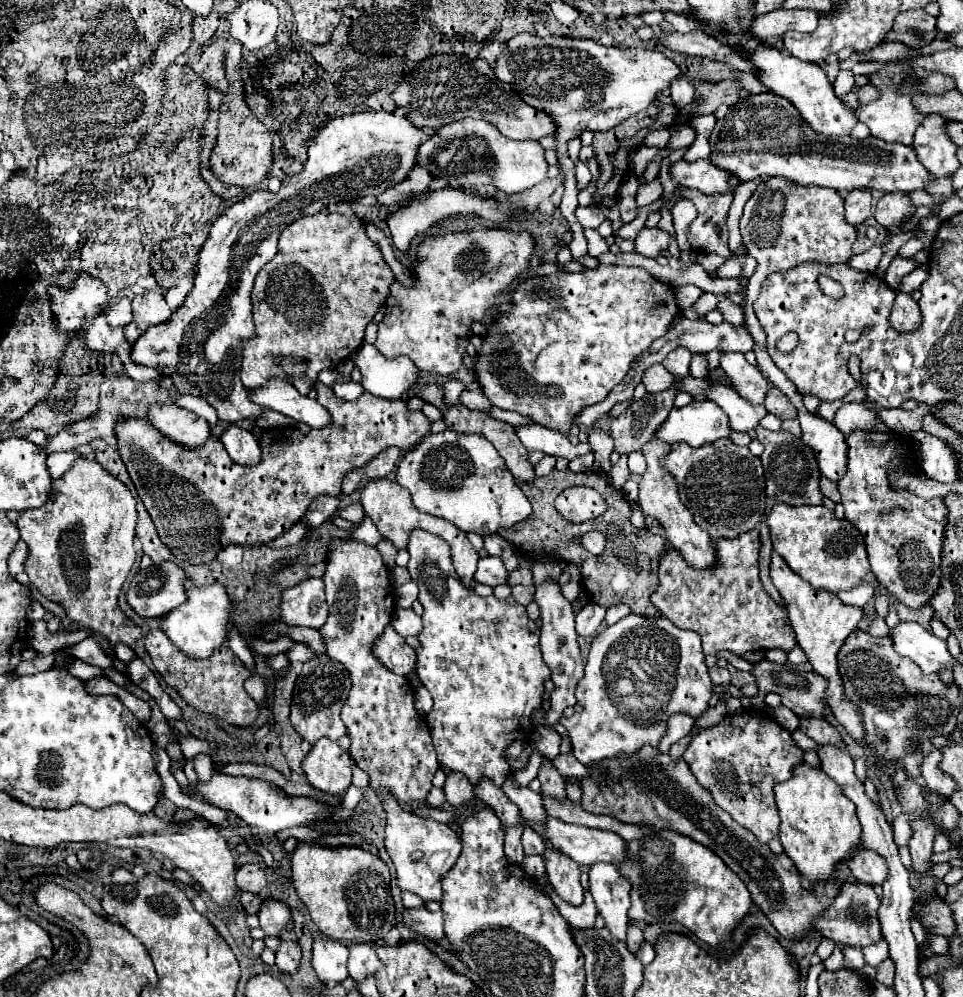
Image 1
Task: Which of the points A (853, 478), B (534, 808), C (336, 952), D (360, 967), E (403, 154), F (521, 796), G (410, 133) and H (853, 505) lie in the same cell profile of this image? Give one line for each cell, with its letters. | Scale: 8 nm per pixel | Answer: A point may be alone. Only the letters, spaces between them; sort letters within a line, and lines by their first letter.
A H
B F
C
D
E G

